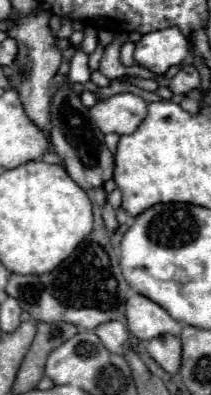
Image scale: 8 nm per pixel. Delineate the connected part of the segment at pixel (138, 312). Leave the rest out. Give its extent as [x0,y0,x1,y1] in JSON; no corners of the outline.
[127,294,181,340]

